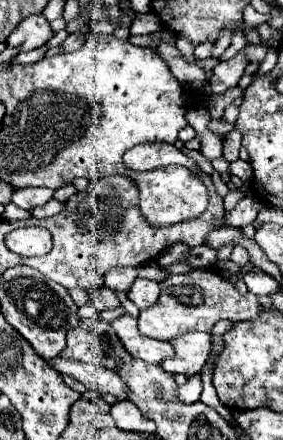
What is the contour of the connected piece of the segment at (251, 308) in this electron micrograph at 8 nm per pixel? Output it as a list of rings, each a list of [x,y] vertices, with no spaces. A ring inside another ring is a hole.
[[[197,268],[189,274],[177,274],[177,276],[169,276],[167,280],[163,280],[163,290],[161,290],[159,300],[153,306],[141,310],[141,314],[139,314],[139,330],[143,336],[155,338],[155,340],[169,340],[169,338],[183,336],[183,334],[195,332],[195,330],[211,332],[213,326],[223,318],[241,322],[241,320],[251,320],[257,314],[259,314],[257,296],[253,296],[253,294],[241,296],[231,282],[223,280],[211,268]],[[173,278],[185,278],[185,304],[179,302],[177,296],[167,292],[169,282]]]

